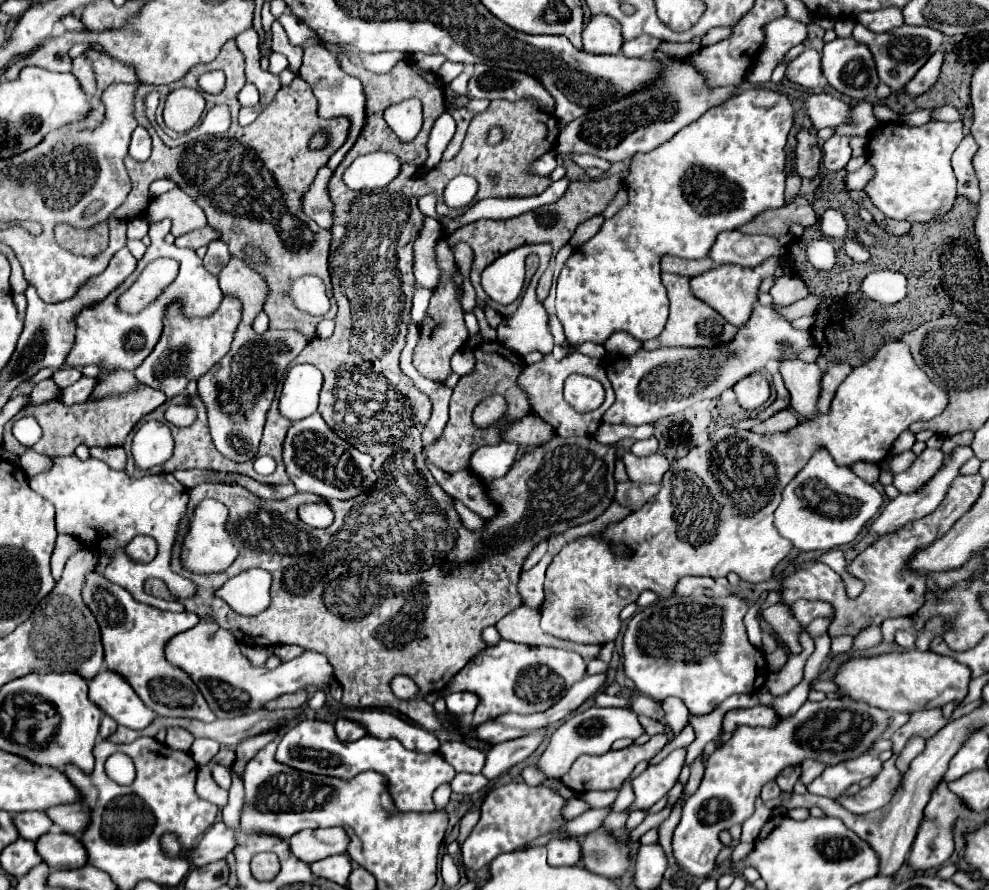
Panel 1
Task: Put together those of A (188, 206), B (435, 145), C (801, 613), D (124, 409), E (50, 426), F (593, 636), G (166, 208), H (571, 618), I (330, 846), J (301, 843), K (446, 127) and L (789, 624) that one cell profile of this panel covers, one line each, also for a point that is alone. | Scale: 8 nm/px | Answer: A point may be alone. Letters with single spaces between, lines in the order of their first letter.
A G
B K
C
D E
F H
I J
L

